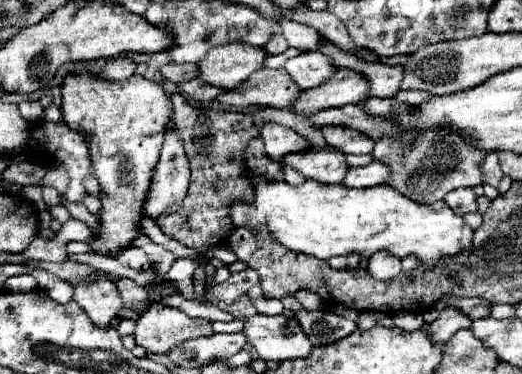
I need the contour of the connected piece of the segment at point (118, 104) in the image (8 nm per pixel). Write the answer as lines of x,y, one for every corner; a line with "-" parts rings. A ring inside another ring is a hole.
67,73
61,97
63,121
89,139
95,177
103,191
99,235
91,247
101,255
119,255
139,231
143,201
163,145
163,129
173,113
171,101
159,83
141,75
113,83
93,73

